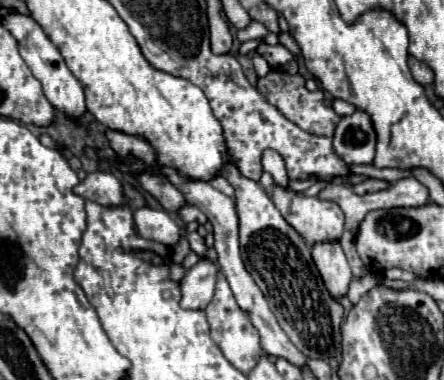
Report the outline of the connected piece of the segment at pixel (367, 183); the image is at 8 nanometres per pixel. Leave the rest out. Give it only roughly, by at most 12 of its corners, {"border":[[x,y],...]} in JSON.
{"border":[[364,180],[356,184],[352,190],[356,194],[378,192],[390,188],[392,182]]}

